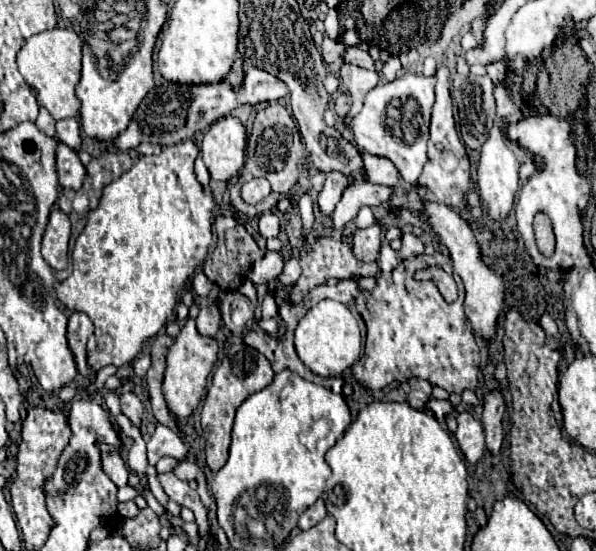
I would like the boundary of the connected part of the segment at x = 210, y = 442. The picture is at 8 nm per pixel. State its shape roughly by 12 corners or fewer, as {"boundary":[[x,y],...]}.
{"boundary":[[231,347],[201,411],[207,465],[229,455],[235,409],[273,381],[265,355]]}

